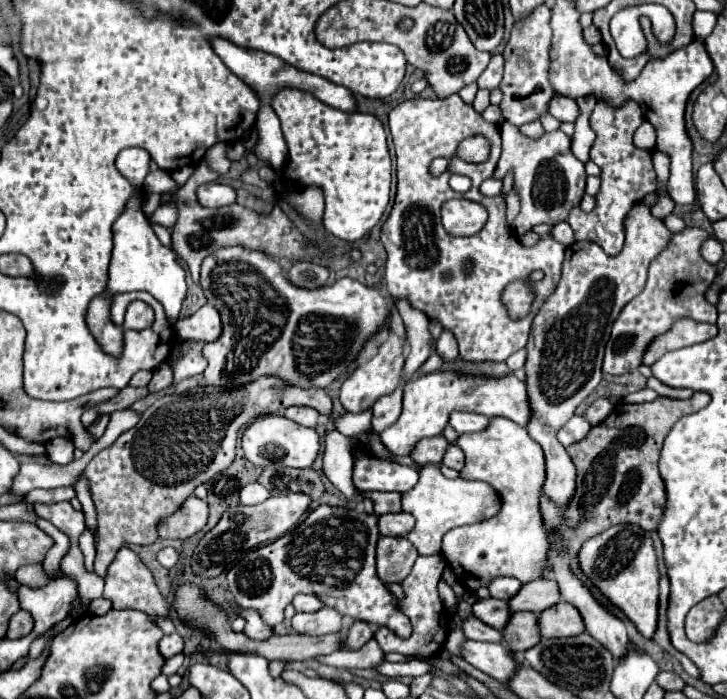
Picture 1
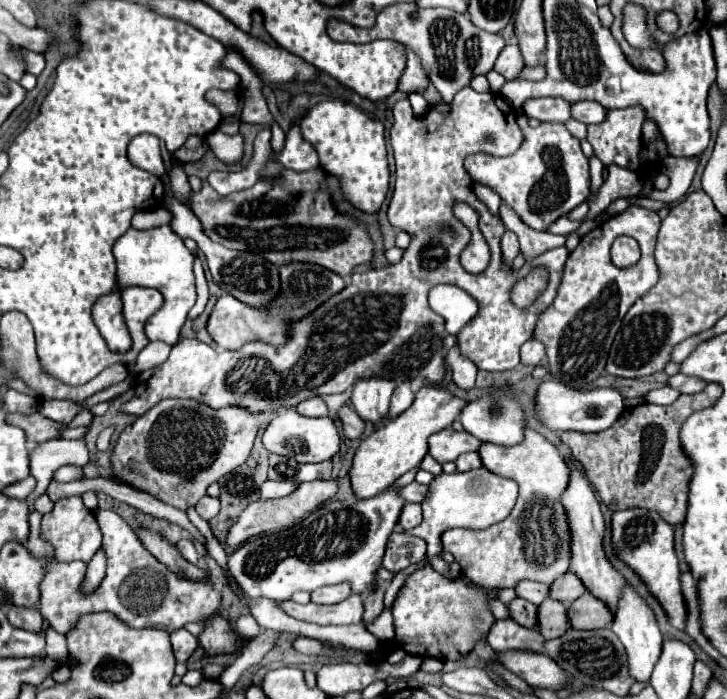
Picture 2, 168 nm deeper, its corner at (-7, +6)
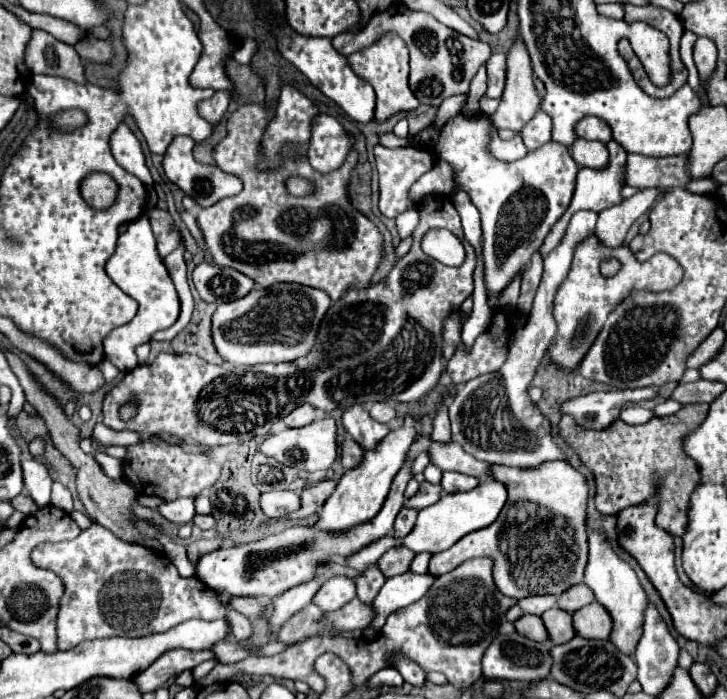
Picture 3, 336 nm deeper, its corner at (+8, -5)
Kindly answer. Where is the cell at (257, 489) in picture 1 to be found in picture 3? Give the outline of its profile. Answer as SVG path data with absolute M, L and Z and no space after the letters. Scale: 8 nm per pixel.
M269 491L261 495L261 507L267 517L285 517L301 507L301 497L293 491Z

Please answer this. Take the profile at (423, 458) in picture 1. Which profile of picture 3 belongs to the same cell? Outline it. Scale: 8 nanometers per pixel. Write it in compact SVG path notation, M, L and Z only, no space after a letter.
M453 441L447 443L445 447L441 447L441 443L431 443L429 455L431 455L431 461L443 471L457 471L457 473L471 475L477 479L493 479L493 473L491 473L493 465L473 459Z

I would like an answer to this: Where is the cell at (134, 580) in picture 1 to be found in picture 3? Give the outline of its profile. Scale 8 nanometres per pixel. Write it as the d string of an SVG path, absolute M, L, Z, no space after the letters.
M93 523L87 531L81 531L79 537L61 543L41 543L37 551L31 553L33 565L57 573L65 583L65 595L61 597L61 607L57 615L57 643L59 649L75 647L85 639L113 637L113 635L149 635L161 633L169 627L183 623L185 619L223 619L227 609L219 601L213 589L205 587L197 577L181 577L169 557L161 551L127 543L115 537L109 529Z

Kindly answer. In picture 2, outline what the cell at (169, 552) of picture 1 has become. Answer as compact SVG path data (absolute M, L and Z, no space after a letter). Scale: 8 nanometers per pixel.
M180 540L180 542L176 544L176 548L178 548L178 552L180 552L190 564L198 564L198 554L196 554L196 548L194 548L192 540Z

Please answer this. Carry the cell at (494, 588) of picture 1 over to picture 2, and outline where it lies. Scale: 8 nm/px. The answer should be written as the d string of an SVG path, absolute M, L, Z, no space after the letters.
M520 580L516 586L514 586L516 594L532 604L540 604L546 596L548 596L548 584L540 584L540 582L534 582L534 580Z

